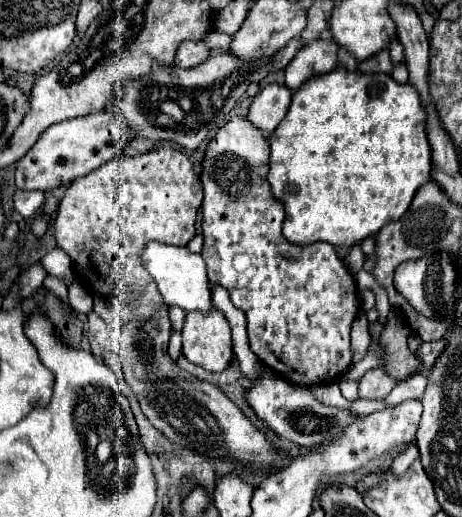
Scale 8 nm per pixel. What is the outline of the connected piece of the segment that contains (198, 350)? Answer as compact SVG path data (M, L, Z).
M211 308L211 312L189 312L185 316L185 326L183 326L183 354L203 366L209 372L221 372L223 368L229 366L233 358L233 348L231 348L231 328L227 324L227 318L223 312L217 308Z

